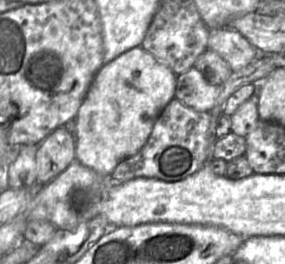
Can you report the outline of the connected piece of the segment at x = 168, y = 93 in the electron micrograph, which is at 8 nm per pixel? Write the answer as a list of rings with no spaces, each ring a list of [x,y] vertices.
[[[141,46],[105,64],[75,118],[75,159],[101,176],[110,176],[122,160],[134,156],[144,146],[156,119],[175,97],[176,85],[176,73]]]

